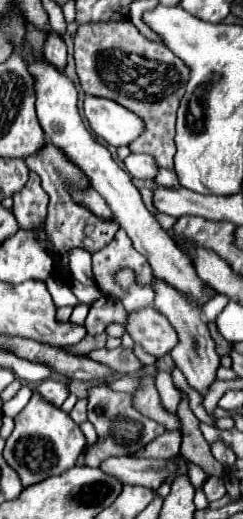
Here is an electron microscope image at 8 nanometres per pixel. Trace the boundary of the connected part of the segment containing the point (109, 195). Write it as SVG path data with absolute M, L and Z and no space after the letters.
M28 57L26 61L28 61L28 71L36 79L36 97L38 97L36 99L36 113L38 113L40 125L46 133L46 139L50 143L54 143L56 147L60 147L68 155L68 159L74 161L88 175L90 185L108 201L108 207L112 209L116 221L120 223L120 227L132 239L134 249L148 259L148 263L152 265L154 275L168 281L176 289L180 289L194 303L202 305L206 301L206 293L202 289L200 277L196 277L196 271L192 269L190 257L186 257L186 253L182 253L178 249L176 241L172 241L168 231L164 231L160 227L160 223L156 221L156 217L146 209L146 205L142 201L142 195L134 187L130 175L116 165L110 151L104 145L100 145L90 135L90 131L84 127L84 123L78 115L78 109L76 109L78 95L76 95L74 83L64 73L54 69L50 63L48 65L46 63L34 63L32 57Z

